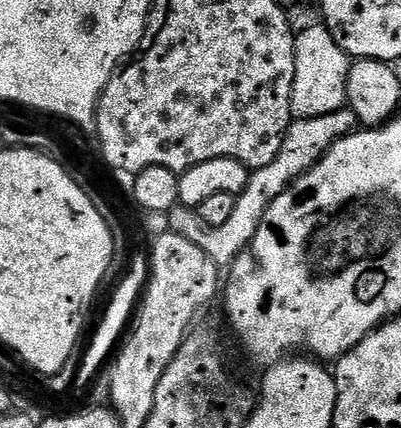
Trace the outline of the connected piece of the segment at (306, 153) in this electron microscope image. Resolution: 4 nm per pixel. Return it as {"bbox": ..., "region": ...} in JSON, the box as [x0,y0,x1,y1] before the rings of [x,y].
{"bbox":[166,108,359,268],"region":[[[348,108],[331,112],[326,116],[293,119],[284,136],[284,144],[280,144],[280,152],[276,152],[272,164],[264,164],[264,168],[251,173],[244,192],[237,195],[236,208],[232,210],[231,218],[227,223],[206,229],[195,207],[178,203],[166,215],[167,231],[182,236],[191,241],[192,244],[202,248],[208,256],[212,257],[213,262],[218,267],[228,268],[232,266],[240,251],[243,251],[251,242],[252,236],[256,234],[256,229],[259,228],[264,214],[274,199],[282,195],[286,187],[300,175],[307,174],[341,138],[347,138],[349,134],[359,129],[359,126],[356,112],[352,112]]]}

